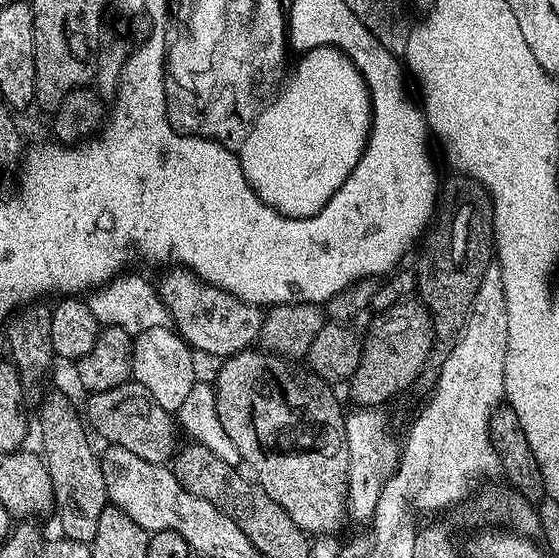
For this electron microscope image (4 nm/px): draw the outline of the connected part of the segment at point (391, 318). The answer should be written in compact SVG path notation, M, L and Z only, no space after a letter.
M418 298L404 299L374 317L366 336L364 332L361 337L360 360L348 381L351 398L362 406L380 406L384 400L404 391L425 366L436 332L434 317Z

